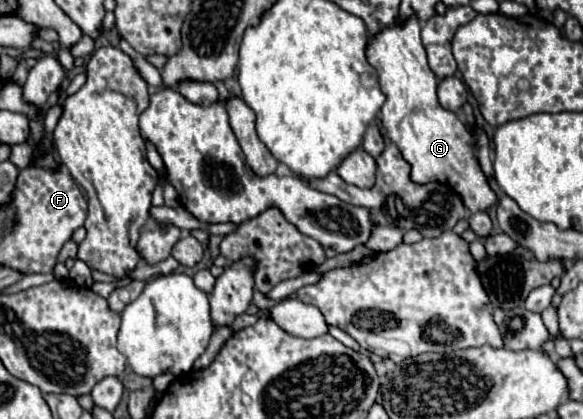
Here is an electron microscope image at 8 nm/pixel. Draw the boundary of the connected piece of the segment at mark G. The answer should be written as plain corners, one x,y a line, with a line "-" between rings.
412,16
406,26
398,24
394,28
386,28
376,38
370,38
366,54
368,62
378,72
380,90
386,96
380,110
382,126
386,136
400,148
402,158
410,164
410,178
414,184
430,184
430,180
450,184
450,188
462,196
470,214
488,212
496,206
498,196
480,168
470,130
454,112
444,110
438,104
438,80
434,72
430,72
426,50
422,48
418,18

